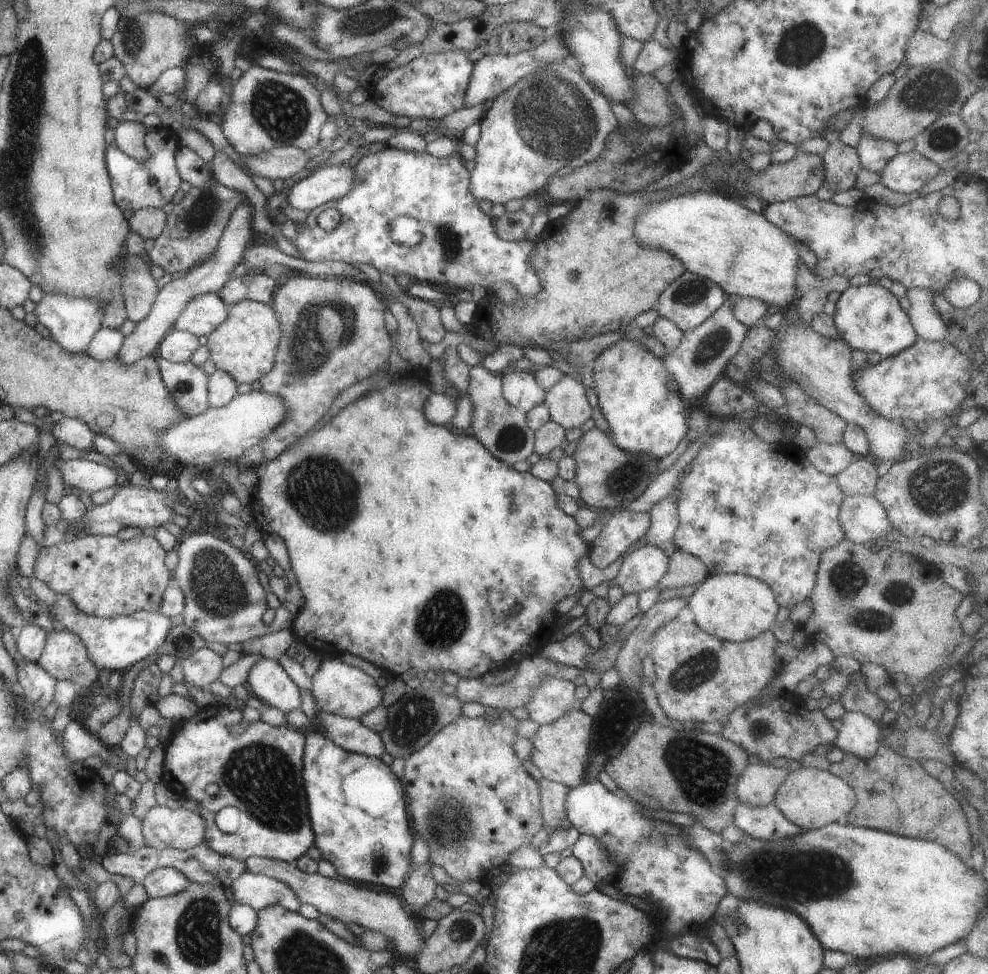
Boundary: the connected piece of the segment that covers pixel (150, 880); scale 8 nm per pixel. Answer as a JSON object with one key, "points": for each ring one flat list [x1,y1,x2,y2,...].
{"points":[[159,867,148,872,141,884,144,885,148,898,152,899,166,897,183,890,189,884,189,880,181,874,181,871,171,867]]}

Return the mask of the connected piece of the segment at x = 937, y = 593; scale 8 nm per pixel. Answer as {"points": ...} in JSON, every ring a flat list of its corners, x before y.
{"points":[[847,539,840,540,836,545,830,546,820,554,818,558,815,584,809,593,809,602,811,602,812,613,805,625,799,626,804,632,805,645,812,645,813,643,823,643,834,654,843,655,846,658,854,658,860,665,866,662,873,662,878,664,887,673,887,684,909,684,911,687,917,689,919,682,926,676,929,676,935,669,939,669,941,664,947,663,947,656,953,652,953,648,963,640,963,632,961,625,959,625,960,618,954,614,956,606,961,602,962,595,956,589,944,583,940,578,940,566,932,563,925,563,917,558,913,558,910,554,898,551,893,547,881,547,874,551,873,547,869,545,862,545,861,543,852,543]]}

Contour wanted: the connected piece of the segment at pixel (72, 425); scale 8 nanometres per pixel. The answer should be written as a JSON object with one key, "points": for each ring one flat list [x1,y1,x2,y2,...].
{"points":[[65,415,58,422,51,424,50,433,55,442,61,445,85,450,90,450,94,435,84,422]]}

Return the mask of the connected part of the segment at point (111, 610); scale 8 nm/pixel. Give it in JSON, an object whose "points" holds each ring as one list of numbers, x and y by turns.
{"points":[[81,535,71,542,39,548,33,562,32,577,41,580,55,595,65,596,83,614,109,618,138,610,157,613,161,595,171,579,170,571,164,565,165,553,152,536,139,535,122,541,115,535]]}

